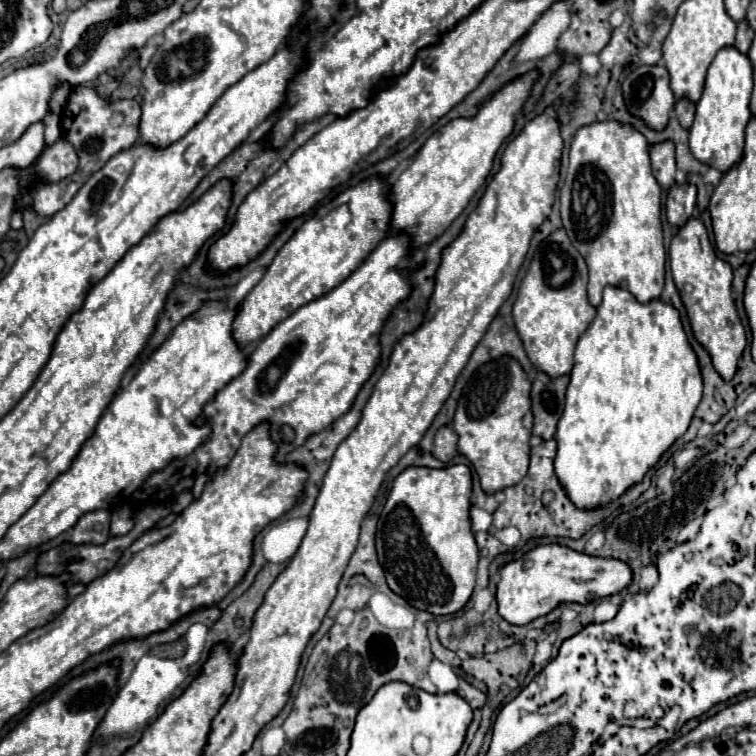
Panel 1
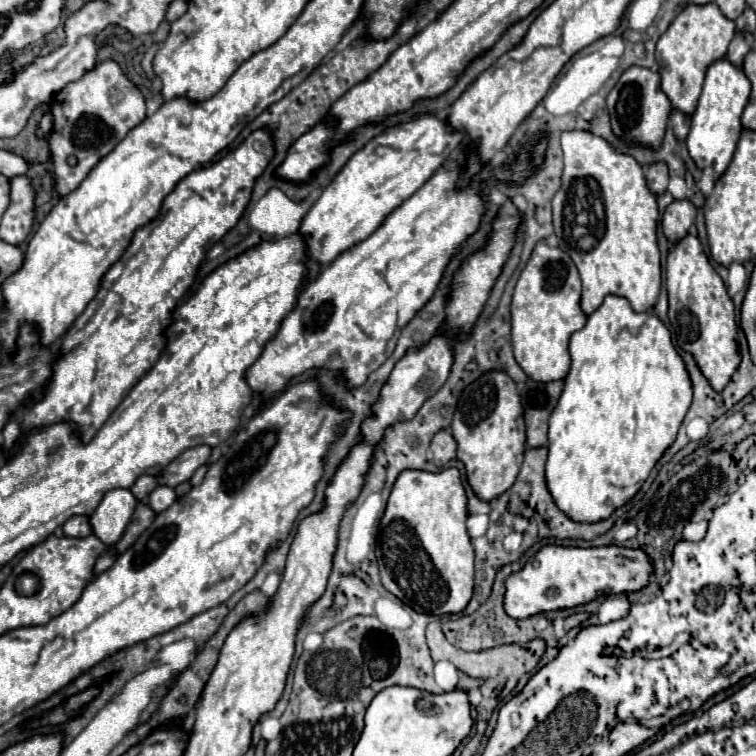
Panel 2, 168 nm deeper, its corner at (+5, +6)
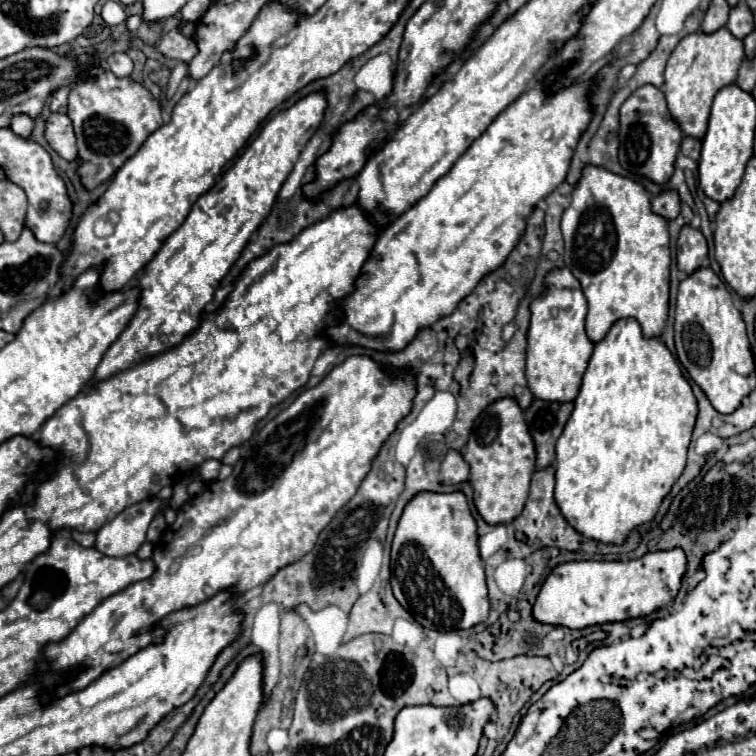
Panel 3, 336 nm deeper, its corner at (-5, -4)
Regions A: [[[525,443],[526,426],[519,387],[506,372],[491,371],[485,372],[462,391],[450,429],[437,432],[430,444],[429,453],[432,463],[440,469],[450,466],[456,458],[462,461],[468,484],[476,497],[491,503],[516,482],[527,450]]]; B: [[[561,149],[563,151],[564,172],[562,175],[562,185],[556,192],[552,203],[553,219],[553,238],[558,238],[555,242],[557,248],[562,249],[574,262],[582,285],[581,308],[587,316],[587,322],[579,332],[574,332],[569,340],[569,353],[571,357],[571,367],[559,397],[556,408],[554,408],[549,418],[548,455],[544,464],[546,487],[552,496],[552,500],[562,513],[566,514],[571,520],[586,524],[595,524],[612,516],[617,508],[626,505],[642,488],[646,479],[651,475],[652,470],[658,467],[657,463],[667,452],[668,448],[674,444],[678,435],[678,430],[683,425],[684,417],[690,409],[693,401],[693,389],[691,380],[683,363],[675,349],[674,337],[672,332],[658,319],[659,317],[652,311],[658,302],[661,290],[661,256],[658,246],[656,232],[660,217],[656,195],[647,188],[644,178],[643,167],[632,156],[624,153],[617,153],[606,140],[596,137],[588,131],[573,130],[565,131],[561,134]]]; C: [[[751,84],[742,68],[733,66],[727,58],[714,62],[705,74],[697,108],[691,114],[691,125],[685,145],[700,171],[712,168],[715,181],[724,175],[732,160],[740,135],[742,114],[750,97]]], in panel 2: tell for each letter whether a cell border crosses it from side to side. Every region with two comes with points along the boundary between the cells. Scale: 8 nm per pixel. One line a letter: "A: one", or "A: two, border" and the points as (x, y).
A: two, border (450, 429), (456, 444), (457, 457)
B: two, border (651, 311), (636, 311), (623, 297), (611, 294), (587, 316)
C: one

